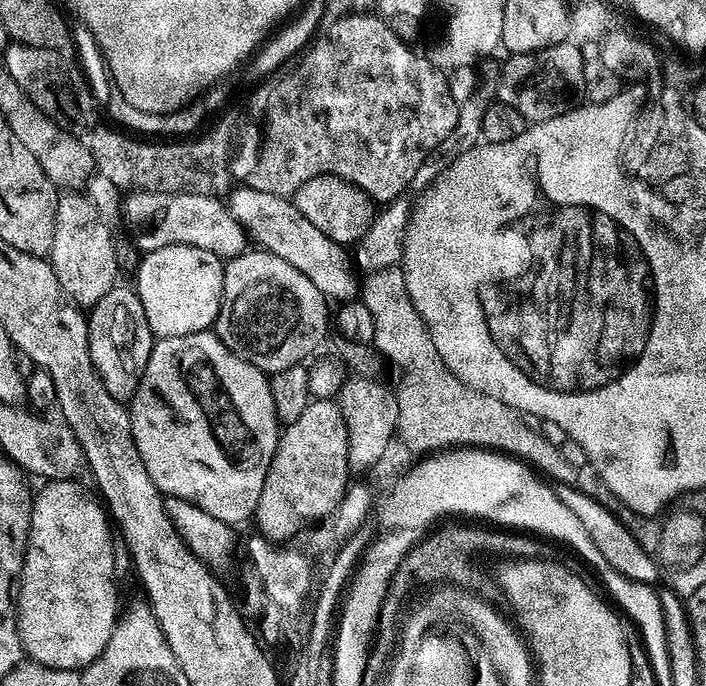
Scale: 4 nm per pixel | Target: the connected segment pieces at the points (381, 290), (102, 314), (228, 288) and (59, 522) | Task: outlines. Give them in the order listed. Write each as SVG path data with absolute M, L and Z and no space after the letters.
M403 267L373 269L363 277L358 296L366 306L366 310L370 310L371 316L374 317L372 344L387 361L392 363L393 360L400 367L400 388L395 389L398 402L396 436L399 443L401 440L412 452L422 452L418 454L432 454L437 450L451 449L453 446L475 446L482 449L499 450L519 458L535 469L537 473L547 477L549 481L556 484L575 484L577 469L570 466L570 462L566 462L566 458L562 458L560 449L546 442L540 431L533 425L531 428L530 425L524 424L528 422L521 413L506 406L506 402L502 402L498 398L490 398L486 394L466 386L444 365L442 358L438 358L438 350L434 350L434 342L429 338L422 318L410 302Z
M131 287L111 288L87 313L88 353L92 365L102 378L106 390L118 401L131 401L138 390L138 382L150 362L154 337L146 322L146 310L142 310L140 297Z
M252 251L233 256L224 265L224 297L214 331L231 352L271 374L313 355L328 328L330 332L330 304L302 270L294 270L272 252Z
M75 479L49 480L41 483L40 492L38 488L38 491L33 495L28 545L16 593L16 625L20 631L20 645L24 648L27 659L38 664L45 664L47 668L61 668L62 670L83 670L89 664L93 664L98 658L98 654L102 654L102 650L106 650L106 642L110 642L110 634L114 634L114 626L118 619L118 607L116 608L118 573L114 566L114 546L112 545L114 528L110 523L110 516L105 505L98 499L97 493L92 490L87 492L82 485L76 483L80 482Z

